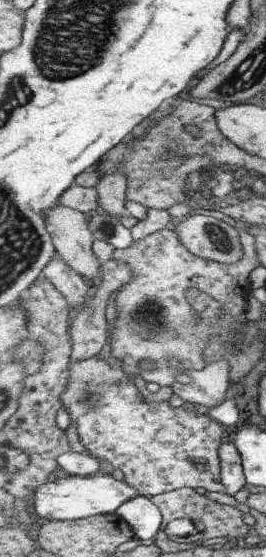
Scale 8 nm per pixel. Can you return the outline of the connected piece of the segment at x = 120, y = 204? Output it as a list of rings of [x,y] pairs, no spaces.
[[[123,170],[110,172],[100,179],[96,186],[102,209],[113,216],[123,216],[128,212],[128,182]]]

